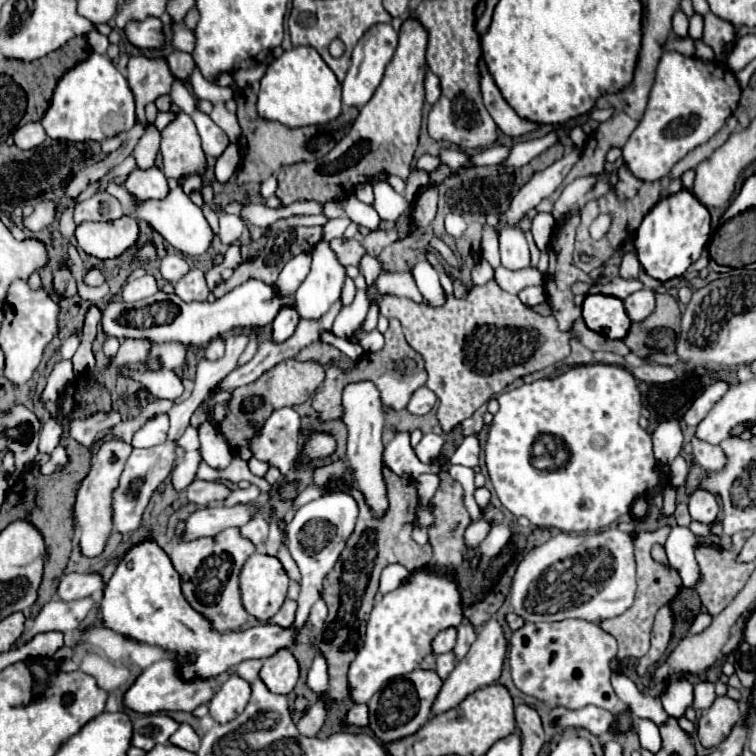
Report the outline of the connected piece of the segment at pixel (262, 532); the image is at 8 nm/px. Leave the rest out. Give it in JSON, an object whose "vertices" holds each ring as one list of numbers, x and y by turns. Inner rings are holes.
{"vertices":[[257,516,255,520,249,520,245,526,241,526,241,532,249,540,253,540,253,544,261,550,265,546,265,540,267,540,269,526,267,526,267,520,263,520,263,516]]}

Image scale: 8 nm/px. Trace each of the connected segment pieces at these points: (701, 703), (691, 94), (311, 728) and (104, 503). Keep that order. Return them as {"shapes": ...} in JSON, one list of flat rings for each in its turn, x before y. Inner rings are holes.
{"shapes":[[[697,682,693,690,693,708,703,710,709,708,715,700,715,688,711,682]],[[667,50,657,66,645,116,623,146,623,158,629,170,645,182,667,176,675,162,693,148,705,144,715,132,719,132,719,128,723,128,725,120,737,108,739,96,741,88,727,66]],[[317,700,305,714,303,714,303,718,297,722,297,730,303,734,303,736,309,736,309,738,313,738,313,736,317,736,317,732,321,730,321,726,323,726,323,722,325,722,325,706,323,706,323,702,321,700]],[[107,436,105,440,101,440,99,448,95,450,93,458,91,458,91,468,89,474,83,478,81,488,77,492,77,502,75,502,75,522,81,526,81,536,79,536,79,546,83,550,85,556,99,556,103,552,103,546,113,530,113,492,119,486,119,476,123,472,123,466,131,454,133,446,115,438,115,436]]]}

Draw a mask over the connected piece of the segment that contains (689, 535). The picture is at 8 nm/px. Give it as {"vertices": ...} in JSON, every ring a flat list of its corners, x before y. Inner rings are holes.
{"vertices":[[675,526,665,544,671,568,679,572,683,586,689,590,693,590,701,582,701,570,693,554,695,544,697,544,697,536,685,526]]}

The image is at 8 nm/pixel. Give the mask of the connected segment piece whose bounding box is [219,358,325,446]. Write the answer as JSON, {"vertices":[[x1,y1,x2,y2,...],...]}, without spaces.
{"vertices":[[295,358,279,362,275,368,265,372,257,382,235,388,231,392,231,400,227,402,227,416,219,424,219,432,227,438,231,446,247,446,251,440,253,428,245,426,245,422,265,422,273,410,283,408,283,406,295,406,305,402,325,380,325,368,319,362,297,362]]}

